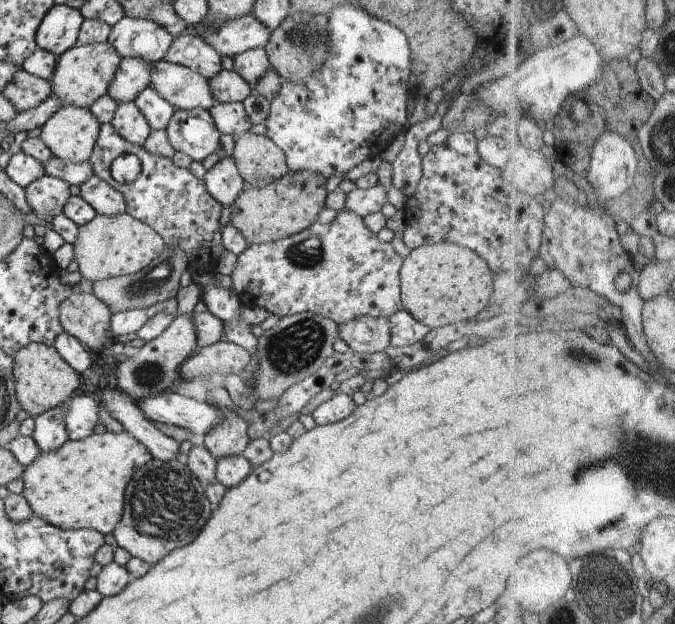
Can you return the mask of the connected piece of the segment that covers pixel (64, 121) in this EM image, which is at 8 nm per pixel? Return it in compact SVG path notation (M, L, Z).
M62 107L42 126L40 139L55 158L87 162L94 153L101 124L87 107Z

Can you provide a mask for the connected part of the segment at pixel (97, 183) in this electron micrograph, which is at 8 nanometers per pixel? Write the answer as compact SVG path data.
M92 175L80 185L79 196L94 208L97 215L112 217L127 213L124 196L98 176Z

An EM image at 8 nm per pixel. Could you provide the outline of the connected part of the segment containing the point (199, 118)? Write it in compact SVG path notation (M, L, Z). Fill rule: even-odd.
M204 108L175 110L165 131L175 151L181 151L197 162L216 154L221 147L222 134L216 128L211 113Z

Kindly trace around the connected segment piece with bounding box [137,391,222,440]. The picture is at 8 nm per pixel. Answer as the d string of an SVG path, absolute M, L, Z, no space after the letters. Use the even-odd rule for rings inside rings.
M173 391L148 396L137 406L146 419L188 429L194 440L203 440L214 426L222 422L222 412L216 407Z

